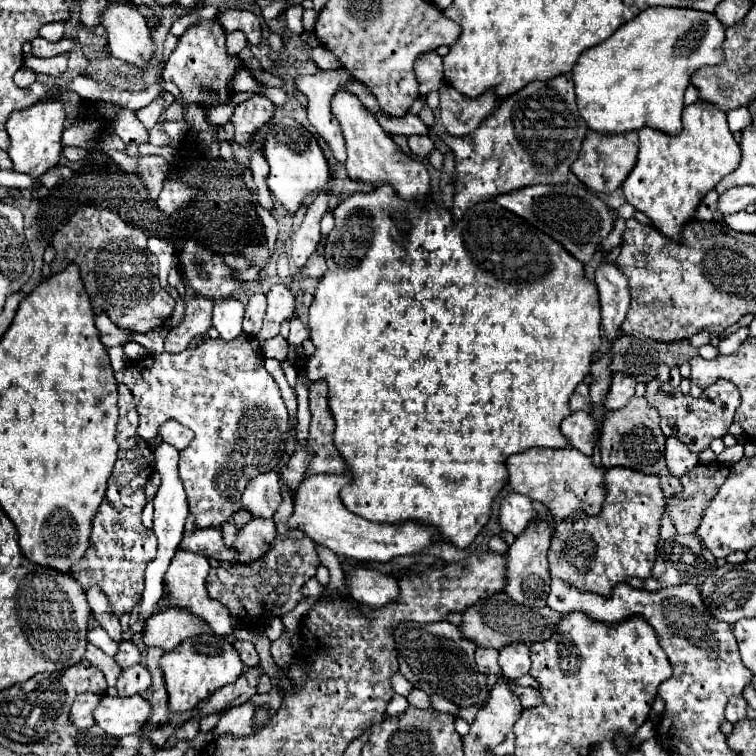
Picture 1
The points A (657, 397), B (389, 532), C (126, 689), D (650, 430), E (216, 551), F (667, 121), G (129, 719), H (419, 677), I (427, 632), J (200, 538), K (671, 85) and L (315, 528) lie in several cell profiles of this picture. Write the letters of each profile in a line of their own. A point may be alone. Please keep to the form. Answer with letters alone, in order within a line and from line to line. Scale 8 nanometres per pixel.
A
B L
C
D
E J
F K
G
H I

